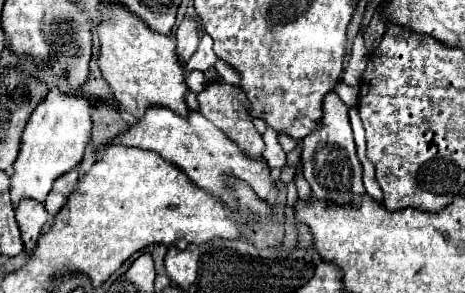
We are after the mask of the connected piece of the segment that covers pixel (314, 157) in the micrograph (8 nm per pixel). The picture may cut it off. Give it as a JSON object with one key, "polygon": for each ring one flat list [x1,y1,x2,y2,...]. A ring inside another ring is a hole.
{"polygon":[[330,91,328,97,324,97,324,117,320,119,320,125,302,141,302,165,304,165,304,177,318,199,348,205,356,195,364,193,362,165,356,157,348,107,340,101,336,91]]}

